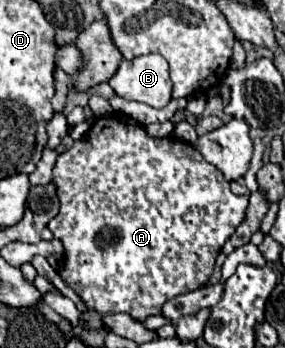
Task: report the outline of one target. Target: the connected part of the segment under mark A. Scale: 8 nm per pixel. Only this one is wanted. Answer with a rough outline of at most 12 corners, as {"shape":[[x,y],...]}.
{"shape":[[95,119],[49,221],[83,319],[201,287],[247,197],[201,153]]}

